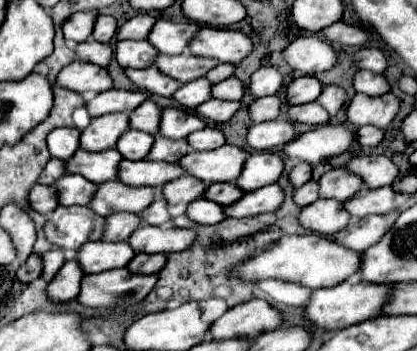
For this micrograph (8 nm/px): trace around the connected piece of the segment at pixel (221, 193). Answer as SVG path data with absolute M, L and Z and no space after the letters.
M212 183L210 187L206 187L204 197L218 203L218 205L230 205L234 201L238 201L238 197L242 197L244 193L232 185L232 183Z

